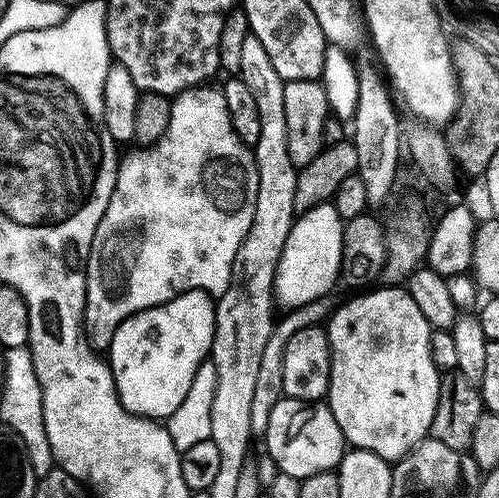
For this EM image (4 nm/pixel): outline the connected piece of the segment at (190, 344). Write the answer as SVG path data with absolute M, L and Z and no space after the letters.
M180 292L172 300L125 318L109 345L109 363L119 401L126 412L166 418L185 402L197 370L208 359L215 337L216 301L206 292Z

